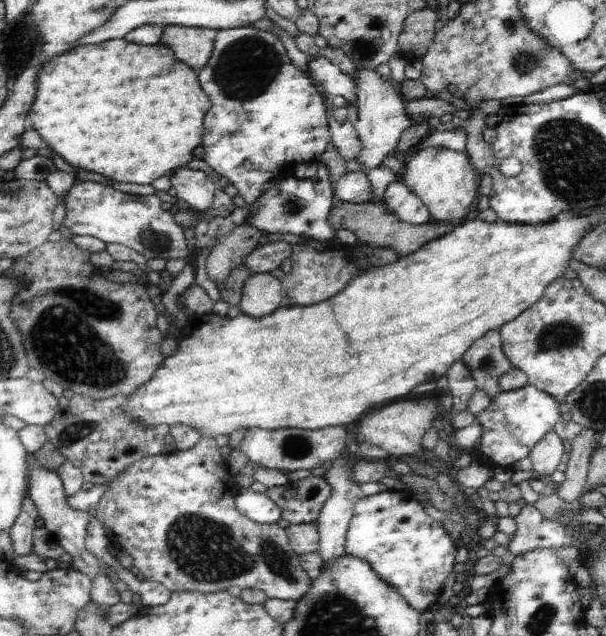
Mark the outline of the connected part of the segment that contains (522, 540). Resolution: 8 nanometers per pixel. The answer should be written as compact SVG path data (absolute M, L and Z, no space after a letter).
M529 481L521 482L519 486L522 488L522 498L526 503L514 517L516 532L508 543L511 557L535 549L559 549L566 543L563 527L556 521L544 518L541 511L533 506L533 502L539 499L540 495L534 493Z

